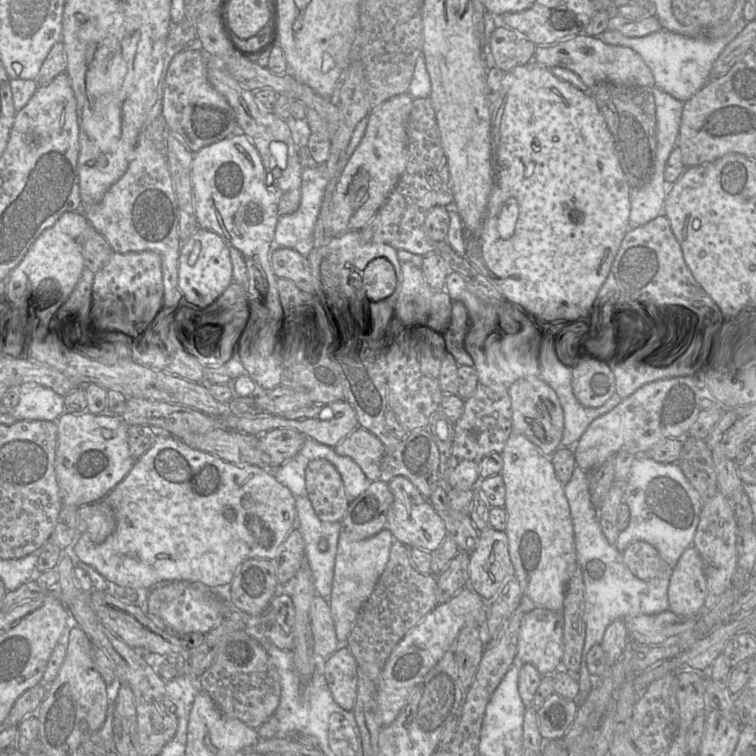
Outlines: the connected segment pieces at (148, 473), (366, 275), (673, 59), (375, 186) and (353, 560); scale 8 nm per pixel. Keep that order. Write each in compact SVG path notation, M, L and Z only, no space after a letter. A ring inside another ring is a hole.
M162 428L153 429L155 430L156 440L152 447L135 461L125 478L101 499L105 500L113 509L116 520L114 532L101 544L92 543L86 535L80 536L73 546L73 550L80 560L95 568L107 581L120 587L152 589L157 585L174 581L201 582L207 587L226 585L232 582L238 567L245 560L250 558L274 559L288 534L294 528L297 528L296 497L291 491L281 484L274 477L273 472L267 468L256 465L235 465L226 462L210 453L189 447ZM269 536L274 536L271 546L264 543L265 549L263 550L253 548L253 546L257 546L258 539L261 539L262 543Z
M376 258L368 263L363 272L363 296L368 304L384 305L393 293L395 271L385 258Z
M741 18L726 35L717 39L692 38L664 29L642 37L627 37L607 29L596 37L606 44L630 47L635 50L651 70L654 86L684 103L710 80L714 62L726 45L744 29L746 23L744 18Z
M409 93L396 95L368 115L365 134L349 158L332 196L329 234L332 237L360 231L376 215L395 188L407 165L406 123L412 109Z
M383 529L375 536L364 540L354 540L346 531L340 532L329 602L336 637L340 643L347 642L360 610L377 585L389 560L394 540L393 534L388 529Z

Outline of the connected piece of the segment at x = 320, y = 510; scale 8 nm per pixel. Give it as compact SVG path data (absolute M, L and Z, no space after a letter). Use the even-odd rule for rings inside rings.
M325 459L312 460L305 470L305 484L307 497L320 520L341 521L350 501L337 469Z

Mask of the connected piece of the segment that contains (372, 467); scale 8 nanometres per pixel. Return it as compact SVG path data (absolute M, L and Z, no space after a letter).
M358 426L334 447L334 451L353 459L369 480L379 480L381 461L387 449L370 431Z

